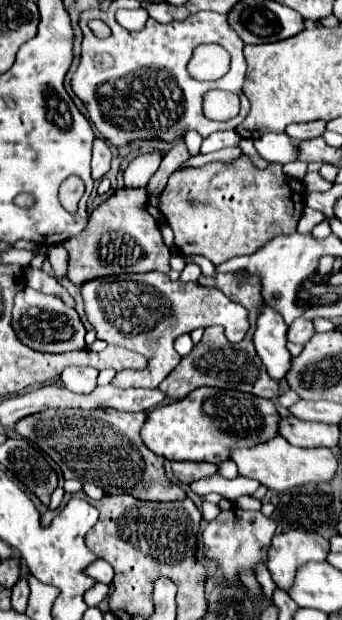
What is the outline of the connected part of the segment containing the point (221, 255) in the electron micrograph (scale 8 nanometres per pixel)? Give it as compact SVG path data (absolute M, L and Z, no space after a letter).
M241 155L233 161L213 161L203 167L177 169L159 197L159 211L167 225L175 233L175 247L183 255L203 255L211 263L219 265L237 255L253 255L267 241L279 235L291 235L297 231L299 217L305 209L305 185L283 173L281 163L271 163L267 169L257 169L249 155Z

